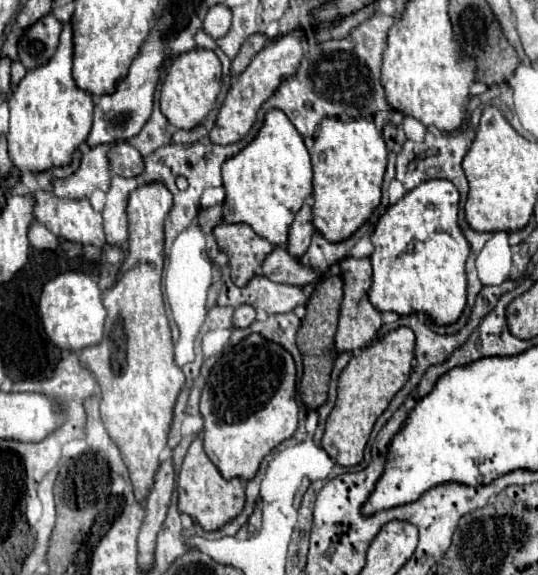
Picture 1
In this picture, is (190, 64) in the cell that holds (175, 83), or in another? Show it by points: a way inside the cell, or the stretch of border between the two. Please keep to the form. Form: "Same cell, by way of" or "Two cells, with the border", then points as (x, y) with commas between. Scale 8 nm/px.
Same cell, by way of (174, 67)

